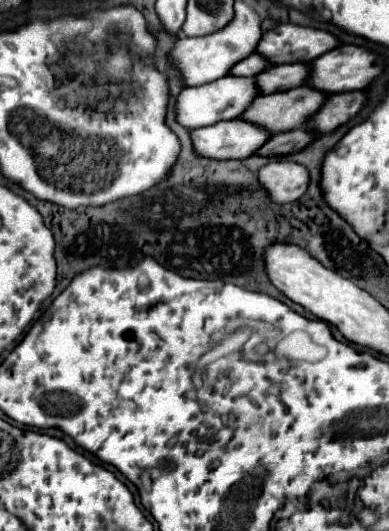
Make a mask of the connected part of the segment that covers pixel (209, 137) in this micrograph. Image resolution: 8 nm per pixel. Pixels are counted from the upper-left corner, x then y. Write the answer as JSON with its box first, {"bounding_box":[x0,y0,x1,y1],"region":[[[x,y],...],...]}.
{"bounding_box":[192,119,272,159],"region":[[[230,119],[192,131],[194,149],[212,159],[244,159],[272,137],[272,133],[250,121]]]}

